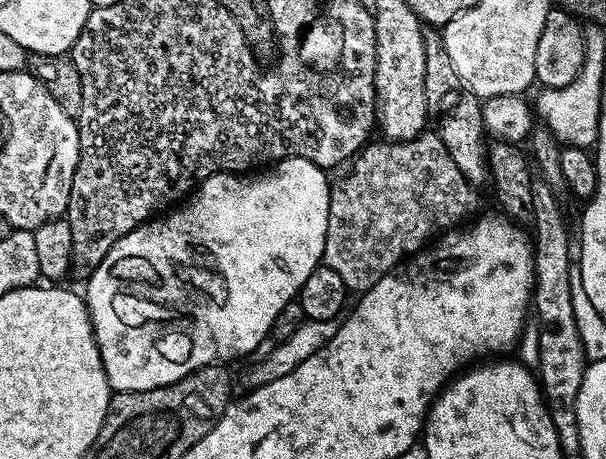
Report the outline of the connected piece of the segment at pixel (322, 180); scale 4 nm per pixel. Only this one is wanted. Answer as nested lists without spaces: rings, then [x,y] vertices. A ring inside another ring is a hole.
[[[300,156],[280,160],[258,174],[217,173],[194,189],[193,195],[183,204],[188,203],[184,208],[176,207],[171,210],[176,212],[168,211],[163,214],[168,216],[152,218],[117,241],[113,250],[105,254],[101,266],[97,266],[85,280],[87,312],[91,316],[93,334],[99,347],[101,362],[105,366],[105,374],[115,392],[144,392],[176,384],[181,378],[193,374],[199,368],[210,368],[216,362],[227,362],[223,360],[247,356],[263,339],[267,340],[270,337],[277,314],[285,309],[287,303],[298,297],[305,278],[309,278],[309,274],[313,274],[313,270],[320,267],[325,250],[332,190],[332,185],[327,184],[327,176],[328,173],[324,169]]]

